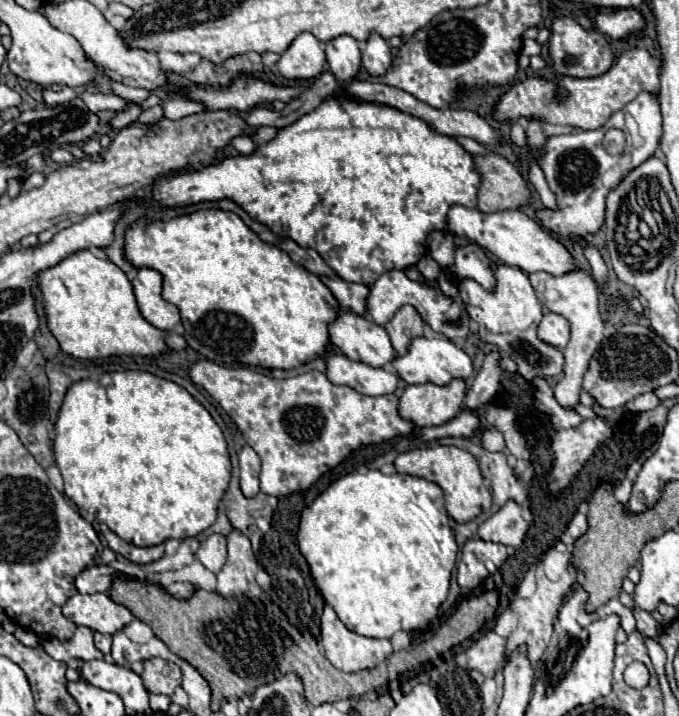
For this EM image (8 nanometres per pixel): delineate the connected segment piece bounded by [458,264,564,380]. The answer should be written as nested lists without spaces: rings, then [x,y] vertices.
[[[492,264],[496,286],[494,290],[486,292],[478,282],[474,280],[460,280],[458,292],[460,298],[474,322],[478,322],[478,334],[484,342],[494,344],[498,350],[502,350],[508,358],[512,358],[518,364],[518,372],[532,380],[534,376],[558,376],[564,367],[564,356],[561,351],[546,346],[538,336],[536,328],[543,317],[543,307],[540,300],[534,294],[534,288],[530,286],[528,274],[524,274],[520,268],[506,266],[506,264]]]

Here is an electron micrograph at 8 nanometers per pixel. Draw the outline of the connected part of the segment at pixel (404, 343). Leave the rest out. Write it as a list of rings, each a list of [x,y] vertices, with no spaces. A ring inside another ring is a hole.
[[[402,306],[396,316],[384,326],[384,330],[390,336],[396,354],[402,354],[410,346],[410,340],[424,336],[424,322],[412,306]]]

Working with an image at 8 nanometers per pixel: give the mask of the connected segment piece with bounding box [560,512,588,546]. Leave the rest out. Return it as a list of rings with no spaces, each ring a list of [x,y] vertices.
[[[576,514],[572,520],[570,520],[570,524],[568,524],[568,528],[566,528],[566,532],[562,534],[562,542],[566,544],[566,546],[572,546],[584,532],[586,532],[586,528],[588,528],[588,522],[586,522],[586,516],[584,514]]]

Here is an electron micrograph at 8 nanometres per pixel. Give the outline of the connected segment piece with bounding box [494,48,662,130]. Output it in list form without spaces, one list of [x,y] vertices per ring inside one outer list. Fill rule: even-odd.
[[[634,48],[634,50],[628,50],[624,52],[616,64],[612,64],[612,68],[602,74],[602,76],[596,76],[596,78],[560,78],[560,80],[540,80],[540,78],[528,78],[516,86],[512,86],[498,102],[496,106],[496,112],[494,112],[494,118],[496,120],[516,120],[520,116],[524,118],[540,118],[542,122],[548,122],[548,124],[566,124],[566,126],[572,126],[572,128],[582,128],[582,130],[590,130],[590,128],[600,128],[602,124],[606,124],[610,120],[610,116],[618,110],[622,110],[630,100],[634,100],[640,92],[650,92],[652,96],[658,96],[660,92],[660,72],[662,72],[662,58],[656,58],[652,56],[648,50],[644,48]],[[556,94],[564,94],[566,100],[564,102],[558,102],[556,100]]]

